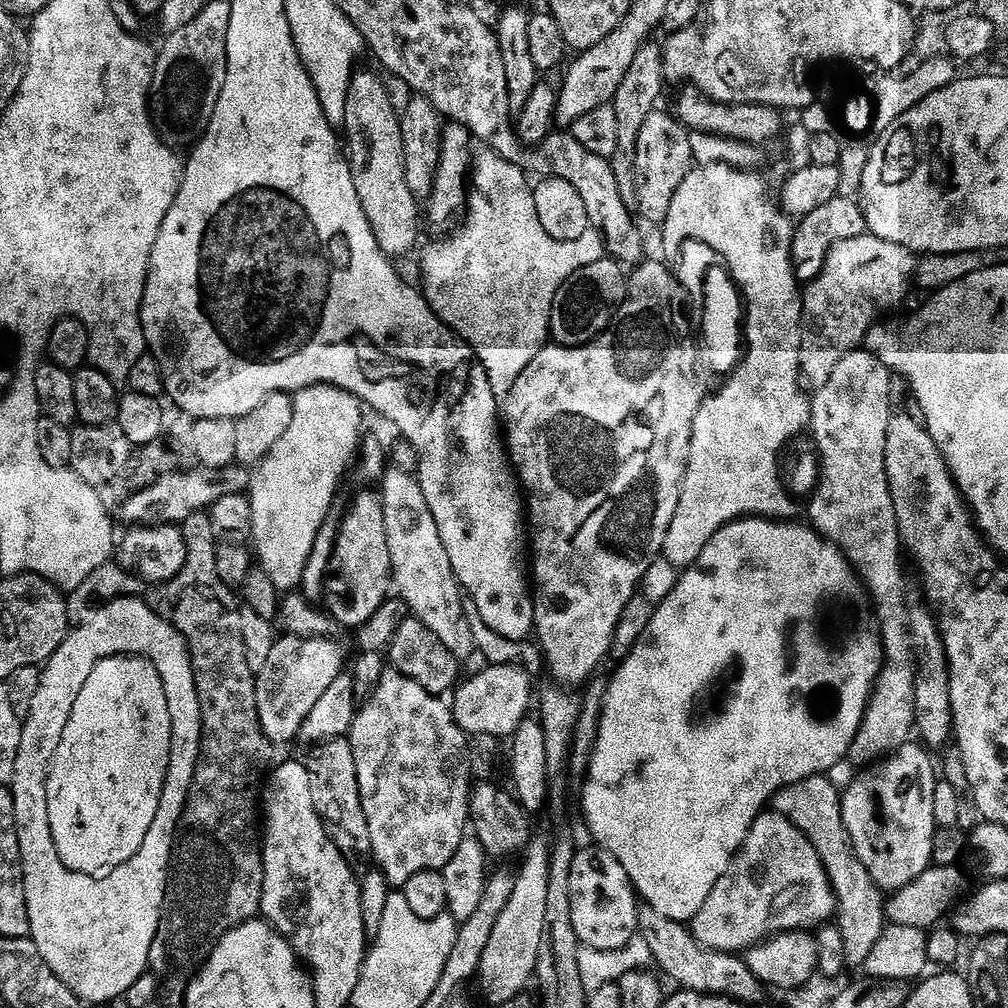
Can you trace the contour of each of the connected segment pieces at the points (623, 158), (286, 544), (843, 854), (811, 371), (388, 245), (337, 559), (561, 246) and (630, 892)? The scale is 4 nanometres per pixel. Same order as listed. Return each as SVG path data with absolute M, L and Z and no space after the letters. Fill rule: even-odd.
M646 42L638 50L630 70L626 70L626 78L622 78L622 86L618 86L618 94L614 94L614 119L618 121L618 150L614 150L611 166L614 178L618 182L618 194L622 194L622 202L629 206L636 202L636 179L634 178L634 158L636 143L642 126L651 112L657 111L660 95L666 89L664 79L664 49L659 43Z
M319 384L314 388L303 388L301 392L292 396L292 405L294 406L294 418L290 421L290 427L286 429L286 434L282 434L282 439L274 446L274 450L270 450L270 454L260 464L255 465L252 476L250 478L250 488L252 484L252 492L247 493L248 501L252 507L252 538L251 543L256 544L254 547L254 556L258 561L258 568L264 571L270 582L275 586L276 591L280 594L288 594L293 590L299 589L302 584L306 562L310 558L310 550L314 550L314 538L318 538L318 530L322 530L322 526L330 519L328 512L332 508L332 499L336 496L336 491L340 488L340 479L344 476L344 471L348 468L348 463L353 463L354 457L358 452L358 445L361 443L360 436L360 411L362 405L355 396L351 396L349 392L343 392L341 388L331 388L328 384Z
M822 775L811 776L802 782L794 782L782 789L781 792L777 792L772 797L770 804L791 824L798 826L798 830L802 830L802 834L806 834L806 838L812 843L814 850L818 852L818 858L822 860L822 866L836 895L834 924L841 932L845 965L849 969L859 969L866 962L866 958L870 958L870 950L874 950L874 942L878 942L878 938L886 927L886 896L881 889L876 887L876 883L870 878L870 874L856 856L856 851L852 849L852 842L848 839L848 831L844 825L841 789L839 787L836 789L828 779L827 775Z
M865 234L858 238L850 238L846 242L838 242L830 250L826 262L822 266L822 274L814 278L802 292L802 311L800 314L800 374L805 381L819 389L830 382L830 374L846 354L857 351L863 345L868 332L881 319L880 312L887 308L896 308L904 300L904 295L914 284L917 257L909 248L902 248L882 238Z
M357 71L353 75L346 94L344 123L342 125L342 151L348 161L348 169L354 182L354 194L360 199L360 206L370 224L370 230L381 251L388 258L404 256L416 244L420 228L416 225L416 201L409 194L402 170L402 130L398 108L392 105L392 96L379 78L372 72Z
M364 492L352 500L348 513L340 520L340 532L336 535L336 545L328 563L328 572L324 575L324 591L322 600L333 621L337 625L345 624L351 630L359 629L382 606L390 592L390 573L392 563L386 546L386 530L384 529L384 505L375 495Z
M484 150L481 153L481 156L479 153L475 157L474 167L470 173L470 199L467 201L466 215L463 217L462 223L451 235L441 239L444 240L441 244L430 245L422 256L422 280L424 282L422 294L430 311L440 319L446 328L455 332L472 349L473 357L488 376L490 390L494 390L497 401L503 402L507 400L510 390L514 390L514 382L520 377L522 370L526 370L526 366L530 366L530 362L534 362L536 355L549 343L550 314L554 306L554 298L560 287L574 274L578 274L578 270L582 270L586 266L594 266L594 262L605 259L606 253L602 238L592 230L582 234L582 238L578 238L574 242L552 240L550 234L546 234L546 230L542 230L542 224L538 222L538 210L534 206L534 198L532 197L534 188L531 183L528 185L529 177L524 169L519 164L506 162L506 158L494 154L491 150Z
M581 847L570 866L570 918L574 922L574 934L583 947L609 952L624 948L638 934L638 893L618 858L611 856L605 848L591 847Z

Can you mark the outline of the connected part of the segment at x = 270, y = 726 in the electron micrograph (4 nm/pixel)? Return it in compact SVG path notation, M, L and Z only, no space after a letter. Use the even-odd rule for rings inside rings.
M281 635L270 650L265 665L254 676L258 718L267 740L273 746L295 741L310 710L318 704L318 698L334 686L345 668L344 648L336 638L307 640L301 636Z

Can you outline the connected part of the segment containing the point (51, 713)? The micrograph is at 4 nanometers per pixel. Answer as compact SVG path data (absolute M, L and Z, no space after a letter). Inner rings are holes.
M143 599L113 600L97 608L83 623L69 631L62 646L58 646L56 653L43 665L38 682L38 694L34 694L34 706L30 706L30 714L22 722L10 791L14 798L14 818L24 867L26 906L32 927L30 939L38 946L50 970L85 1005L108 1004L111 1000L124 998L140 977L149 971L150 946L154 942L154 934L158 930L164 905L168 869L172 867L172 846L176 843L176 828L180 825L192 785L196 782L196 767L200 761L200 737L204 734L203 721L188 645L179 632L167 620L162 619L158 612L152 611ZM140 656L145 656L149 661L143 660ZM167 691L176 692L169 704ZM107 868L116 869L101 884L95 884L88 877L96 876Z

